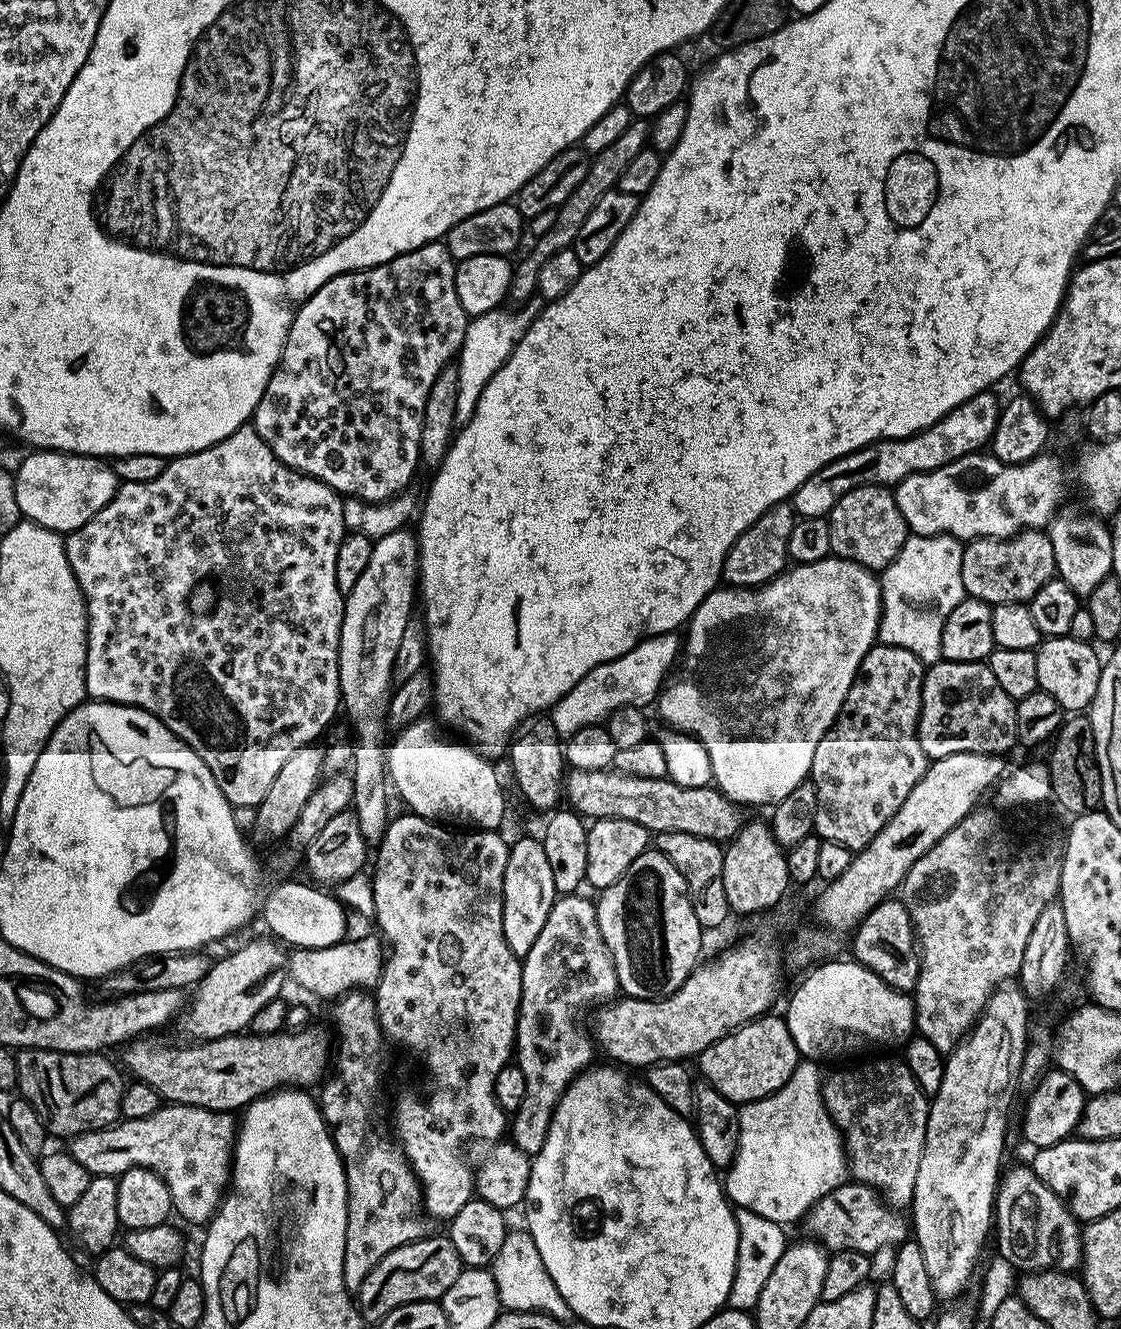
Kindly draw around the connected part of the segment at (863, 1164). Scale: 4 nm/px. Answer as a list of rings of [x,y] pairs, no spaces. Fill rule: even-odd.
[[[903,1059],[872,1060],[823,1077],[824,1101],[844,1137],[853,1181],[879,1192],[886,1204],[904,1210],[912,1203],[918,1165],[926,1146],[929,1097],[914,1082]]]

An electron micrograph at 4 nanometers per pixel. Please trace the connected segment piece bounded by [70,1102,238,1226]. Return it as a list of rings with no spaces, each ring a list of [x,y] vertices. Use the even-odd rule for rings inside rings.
[[[165,1103],[156,1108],[154,1114],[146,1118],[133,1120],[121,1119],[107,1128],[90,1130],[71,1137],[70,1151],[75,1161],[82,1162],[88,1173],[93,1176],[119,1177],[131,1168],[148,1168],[166,1182],[170,1190],[170,1198],[175,1215],[189,1220],[192,1224],[207,1225],[208,1221],[220,1209],[220,1201],[224,1199],[230,1184],[232,1171],[232,1153],[236,1147],[238,1120],[231,1112],[212,1112],[209,1108],[199,1108],[193,1104]]]

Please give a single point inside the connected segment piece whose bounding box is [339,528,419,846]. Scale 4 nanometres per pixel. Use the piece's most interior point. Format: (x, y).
(376, 612)

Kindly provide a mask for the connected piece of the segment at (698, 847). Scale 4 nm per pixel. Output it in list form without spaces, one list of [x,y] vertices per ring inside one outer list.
[[[681,832],[655,833],[654,848],[674,865],[678,874],[682,874],[688,887],[688,897],[692,903],[694,918],[698,918],[701,929],[722,927],[727,922],[728,916],[730,917],[730,909],[726,902],[726,889],[722,883],[724,848],[717,841]]]

